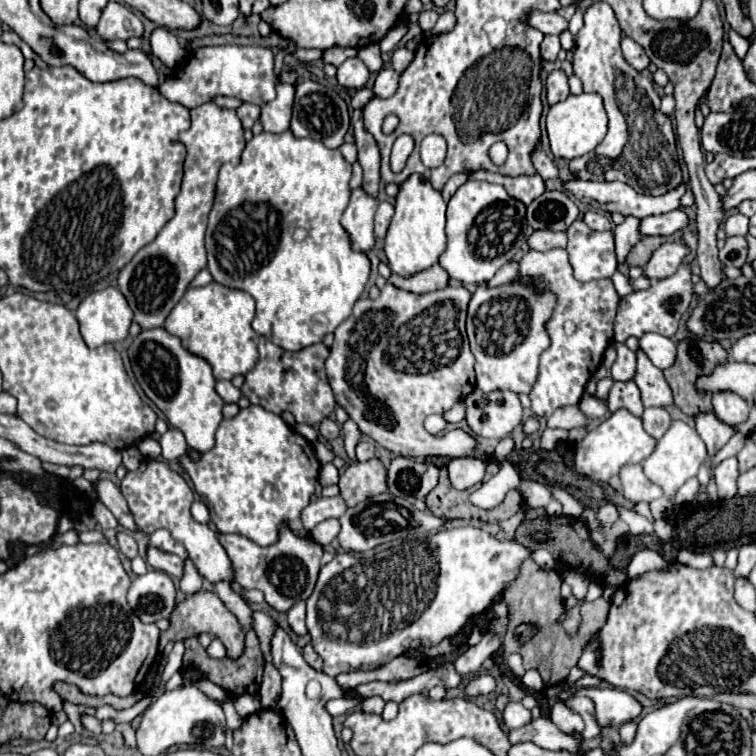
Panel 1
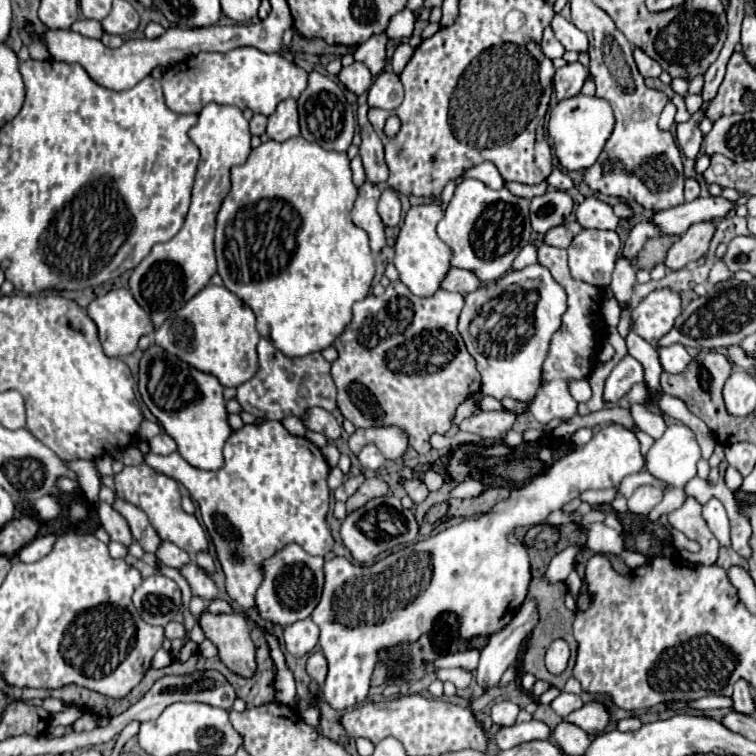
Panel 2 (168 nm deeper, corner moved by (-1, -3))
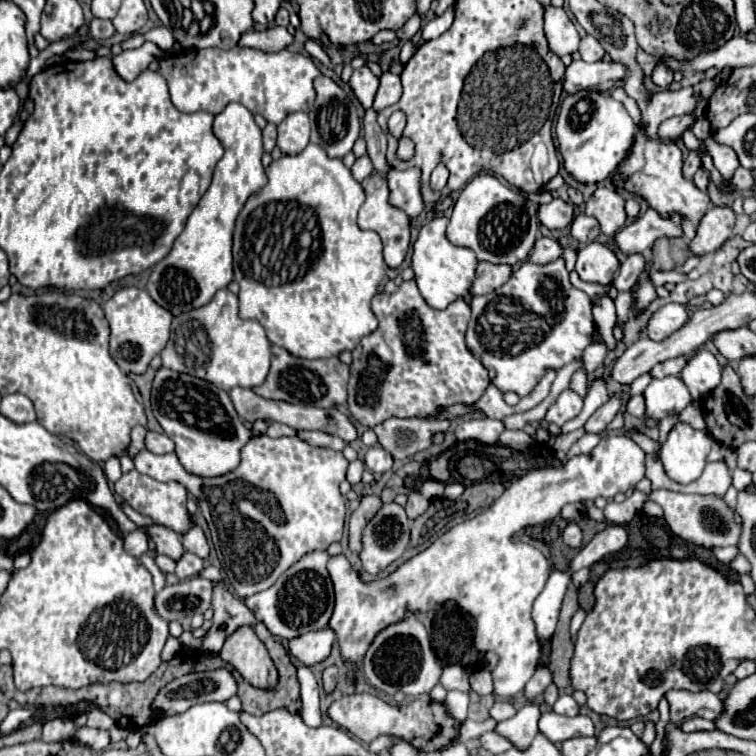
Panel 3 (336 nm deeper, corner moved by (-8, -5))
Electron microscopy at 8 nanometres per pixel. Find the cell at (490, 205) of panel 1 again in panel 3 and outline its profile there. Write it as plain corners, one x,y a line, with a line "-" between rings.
477,175
461,191
449,225
447,239
457,247
473,249
477,261
487,261
495,265
517,267
529,257
533,243
537,239
537,213
531,201
525,201
515,189
503,185
495,175

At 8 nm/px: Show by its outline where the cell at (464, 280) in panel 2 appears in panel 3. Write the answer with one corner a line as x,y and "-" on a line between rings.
485,261
479,263
469,295
475,297
475,295
493,293
511,277
511,273
513,273
513,269
509,265
493,265
493,263
485,263

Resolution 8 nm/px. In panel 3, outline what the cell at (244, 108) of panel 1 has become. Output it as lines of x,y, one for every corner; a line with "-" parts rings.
267,123
263,129
263,143
265,143
265,151
271,151
275,147
275,139
277,139
277,127
273,123

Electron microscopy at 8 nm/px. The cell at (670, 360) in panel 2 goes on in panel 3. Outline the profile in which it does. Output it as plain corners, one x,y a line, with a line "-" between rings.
697,349
691,361
687,361
687,365
681,369
681,379
689,387
691,397
701,399
719,385
721,365
709,351

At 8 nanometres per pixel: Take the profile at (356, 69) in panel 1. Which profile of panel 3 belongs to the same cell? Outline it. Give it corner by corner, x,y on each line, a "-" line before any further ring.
363,65
361,69
353,71
353,75
349,79
349,85
351,85
355,97
361,101
361,105
365,109
369,109
373,105
377,89
379,89
379,77
375,77
371,73
371,69
367,65

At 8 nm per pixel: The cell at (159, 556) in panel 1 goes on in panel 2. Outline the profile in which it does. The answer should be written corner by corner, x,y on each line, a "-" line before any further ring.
196,563
184,565
180,569
180,575
188,581
192,593
202,597
204,601
212,601
218,595
218,587
216,587
214,579
210,575
206,575
206,571
202,567
198,567

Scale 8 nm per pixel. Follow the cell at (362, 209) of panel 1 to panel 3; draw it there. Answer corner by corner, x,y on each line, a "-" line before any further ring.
373,173
361,185
363,185
363,191
365,191
367,199
361,205
361,209
359,209
357,225
361,229
371,229
371,231
379,233
379,237
383,241
383,259
385,259
385,263
391,269
397,269
403,263
403,259
407,255
407,249
409,249
409,241
411,241
411,235
409,235
409,217
401,209
395,209
395,207
391,207
387,203
389,189
387,189
387,179
385,177
381,177
379,173

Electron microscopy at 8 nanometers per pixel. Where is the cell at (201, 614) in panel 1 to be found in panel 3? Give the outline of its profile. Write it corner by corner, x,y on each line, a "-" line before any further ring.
239,627
231,637
227,637
219,657
231,663
239,675
259,689
275,687
277,669
265,649
265,645
255,635
253,627

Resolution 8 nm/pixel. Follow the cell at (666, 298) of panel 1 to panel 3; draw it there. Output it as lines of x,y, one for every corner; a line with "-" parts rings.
667,303
651,315
651,319
645,327
647,337
653,339
653,341
663,341
665,337
669,337
677,329
681,329
687,319
689,317
687,317
687,311
685,311
683,305

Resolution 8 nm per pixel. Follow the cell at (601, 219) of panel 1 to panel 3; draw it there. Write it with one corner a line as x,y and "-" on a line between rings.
597,187
585,203
585,215
595,217
603,235
615,235
625,225
625,199
609,187

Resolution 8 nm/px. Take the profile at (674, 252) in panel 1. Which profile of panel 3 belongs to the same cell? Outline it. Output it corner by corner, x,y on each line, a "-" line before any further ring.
711,207
703,221
699,221
697,233
689,243
693,255
707,255
715,253
723,247
723,243
733,235
735,213
729,207

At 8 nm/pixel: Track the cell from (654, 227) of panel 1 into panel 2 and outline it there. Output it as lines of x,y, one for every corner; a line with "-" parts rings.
642,221
642,223
634,225
634,229
630,231
630,235
628,235
626,243
624,243
622,255
624,255
630,263
634,263
634,261
636,261
638,251
640,251
640,249
642,249
642,245
646,243
646,239
656,237
656,235
660,235
660,233
658,233
658,231
656,231
656,227
652,227
652,223
648,223
648,221

